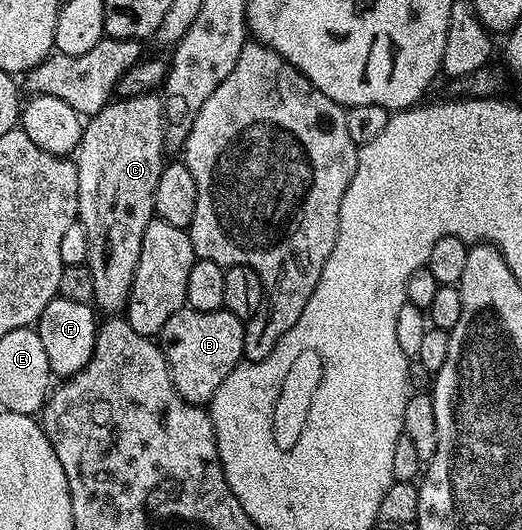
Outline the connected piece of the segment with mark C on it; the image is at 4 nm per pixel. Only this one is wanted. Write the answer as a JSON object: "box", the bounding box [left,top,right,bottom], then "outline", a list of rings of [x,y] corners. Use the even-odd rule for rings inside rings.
{"box":[75,94,167,313],"outline":[[[157,94],[114,99],[103,110],[88,117],[84,125],[81,145],[75,153],[79,174],[77,218],[87,230],[87,265],[94,283],[92,303],[102,313],[120,313],[129,301],[135,266],[139,266],[139,250],[143,250],[143,230],[147,230],[155,218],[155,186],[159,186],[159,174],[167,163],[166,127],[165,106],[162,97]]]}

